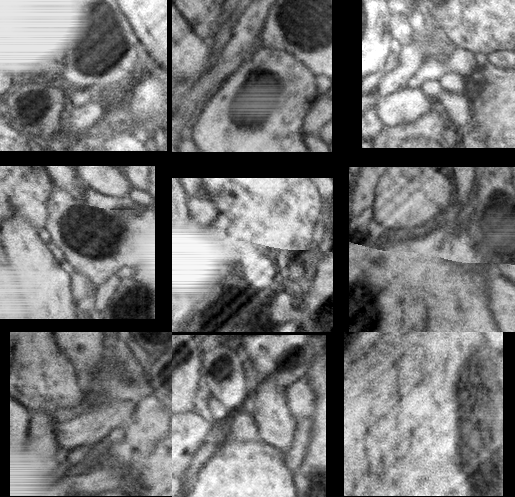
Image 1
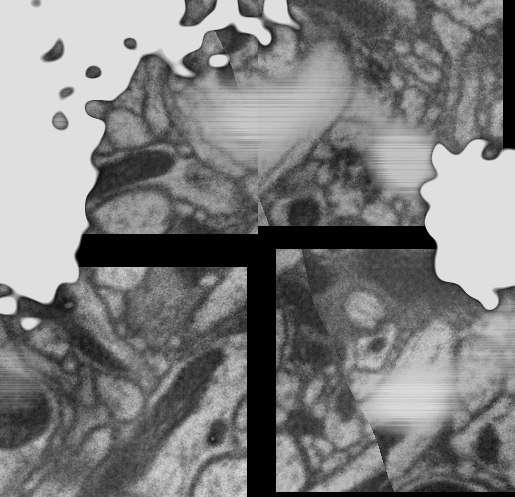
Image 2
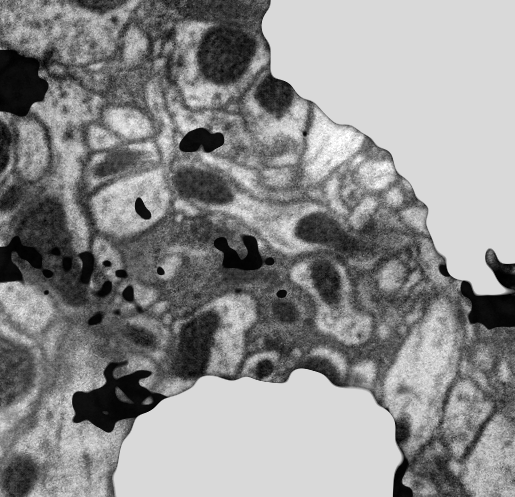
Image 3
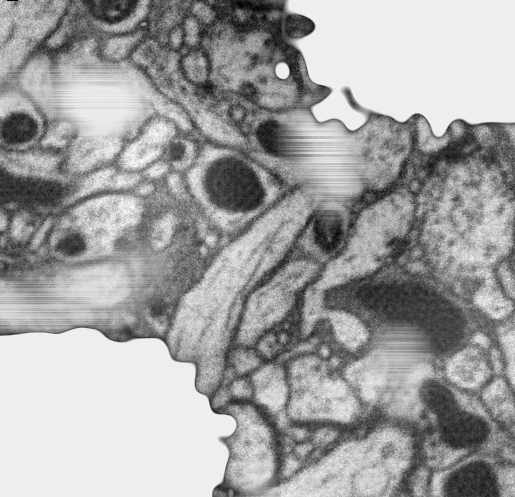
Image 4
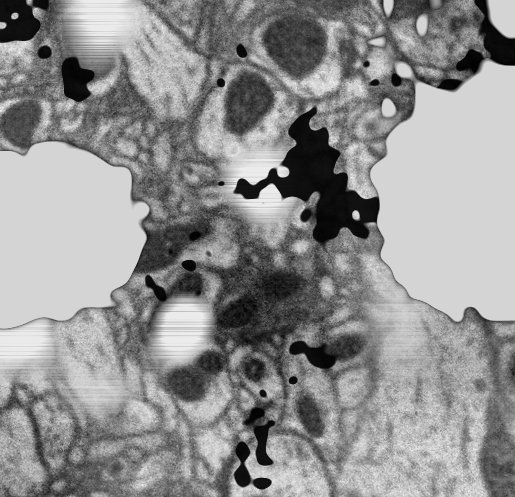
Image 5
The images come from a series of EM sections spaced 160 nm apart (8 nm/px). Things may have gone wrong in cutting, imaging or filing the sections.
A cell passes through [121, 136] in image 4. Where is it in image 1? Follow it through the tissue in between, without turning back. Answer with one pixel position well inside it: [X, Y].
[405, 105]

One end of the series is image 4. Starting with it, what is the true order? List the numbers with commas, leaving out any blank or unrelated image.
4, 2, 3, 5, 1

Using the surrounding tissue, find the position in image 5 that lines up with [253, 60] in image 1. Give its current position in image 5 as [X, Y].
[245, 73]

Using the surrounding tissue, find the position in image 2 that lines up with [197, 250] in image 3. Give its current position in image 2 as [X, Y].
[193, 288]

